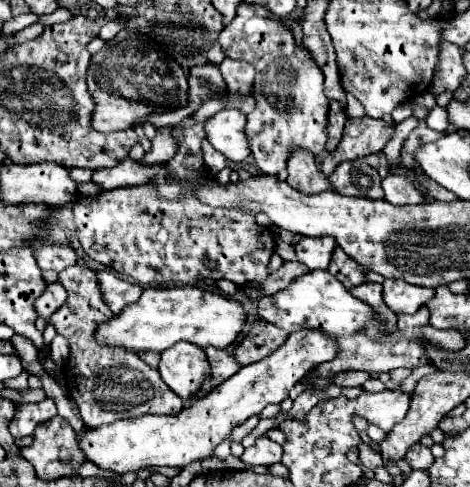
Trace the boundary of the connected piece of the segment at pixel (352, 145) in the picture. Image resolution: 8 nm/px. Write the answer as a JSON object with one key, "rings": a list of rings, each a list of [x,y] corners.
{"rings":[[[371,116],[363,118],[347,118],[343,138],[333,152],[323,156],[321,170],[331,174],[339,162],[365,158],[369,154],[377,154],[385,148],[395,132],[395,124],[387,124],[385,120],[377,120]]]}

